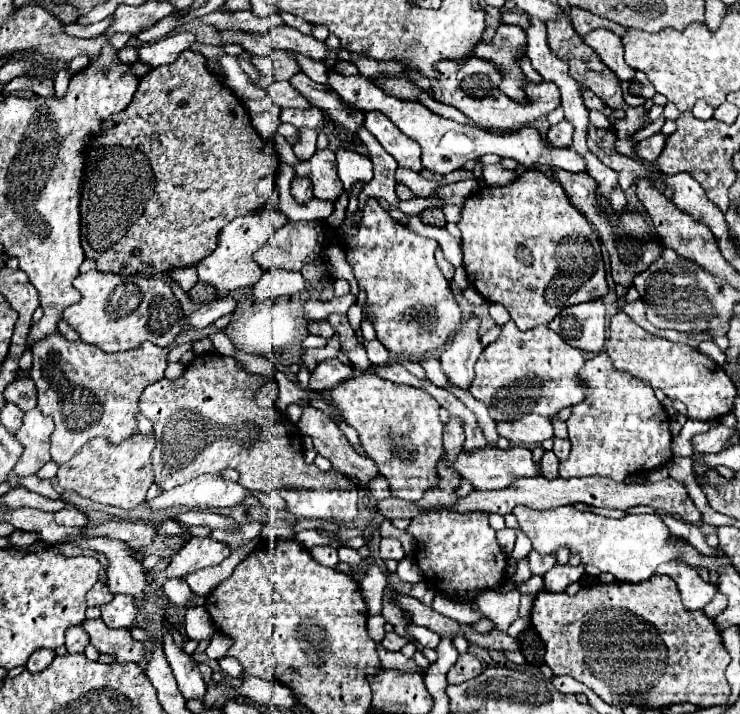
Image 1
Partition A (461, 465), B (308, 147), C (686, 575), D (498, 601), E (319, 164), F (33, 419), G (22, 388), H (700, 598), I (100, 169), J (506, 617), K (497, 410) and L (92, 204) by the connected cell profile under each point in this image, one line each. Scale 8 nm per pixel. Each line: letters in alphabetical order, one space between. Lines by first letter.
A
B
C H
D J
E
F
G
I L
K

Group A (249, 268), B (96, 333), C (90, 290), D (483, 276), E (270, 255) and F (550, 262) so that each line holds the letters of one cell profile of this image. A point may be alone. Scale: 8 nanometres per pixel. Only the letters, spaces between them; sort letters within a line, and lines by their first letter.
A
B C
D F
E

